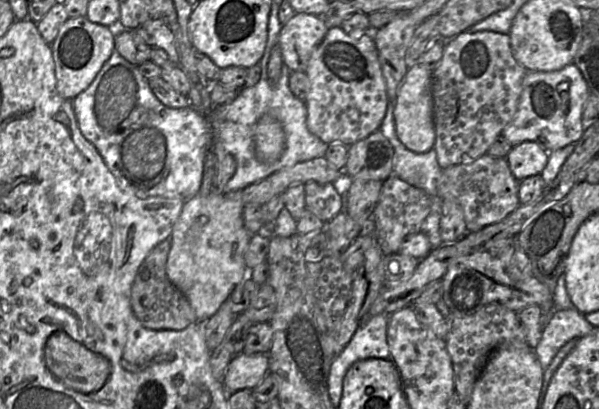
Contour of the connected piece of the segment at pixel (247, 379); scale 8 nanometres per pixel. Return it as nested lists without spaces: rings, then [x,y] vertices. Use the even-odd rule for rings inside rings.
[[[267,353],[234,355],[221,380],[227,393],[259,385],[269,373],[269,362]]]

